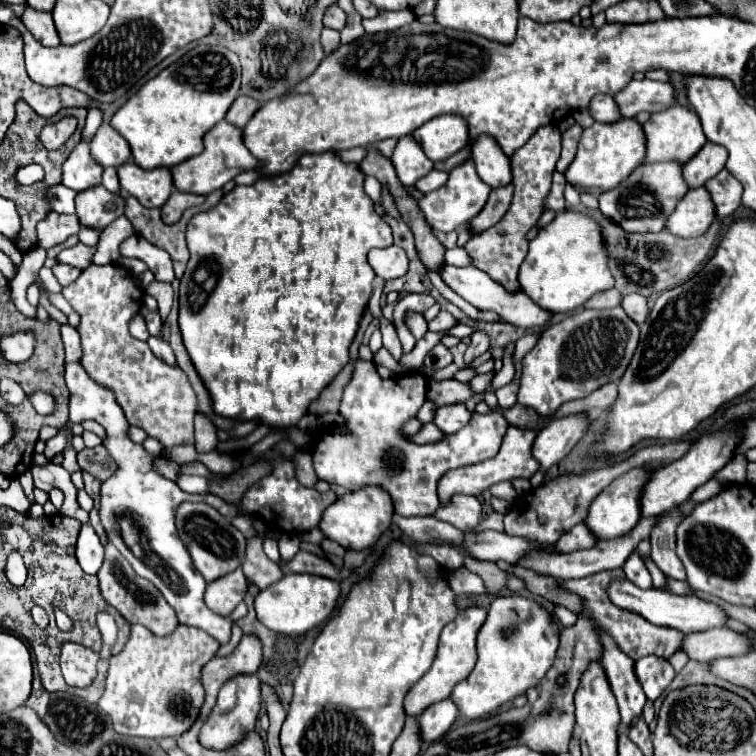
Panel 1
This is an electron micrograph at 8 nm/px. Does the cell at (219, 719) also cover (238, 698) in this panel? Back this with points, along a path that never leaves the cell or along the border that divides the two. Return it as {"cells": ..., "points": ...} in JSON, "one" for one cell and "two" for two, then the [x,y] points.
{"cells":"one","points":[[237,714]]}

